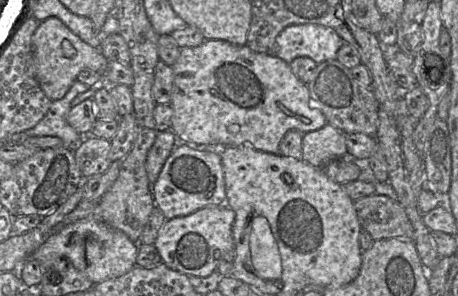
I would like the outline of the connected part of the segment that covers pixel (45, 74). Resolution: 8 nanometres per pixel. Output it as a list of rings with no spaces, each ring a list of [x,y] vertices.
[[[48,17],[37,24],[31,38],[31,53],[33,59],[33,73],[40,88],[50,101],[61,99],[82,70],[90,69],[100,74],[102,81],[102,77],[107,69],[108,60],[101,53],[100,49],[83,42],[56,17]]]

